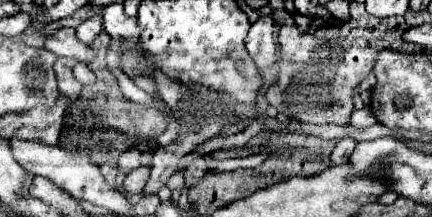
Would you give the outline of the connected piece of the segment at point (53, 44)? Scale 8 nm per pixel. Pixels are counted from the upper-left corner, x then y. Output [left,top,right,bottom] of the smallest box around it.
[44,28,94,64]

